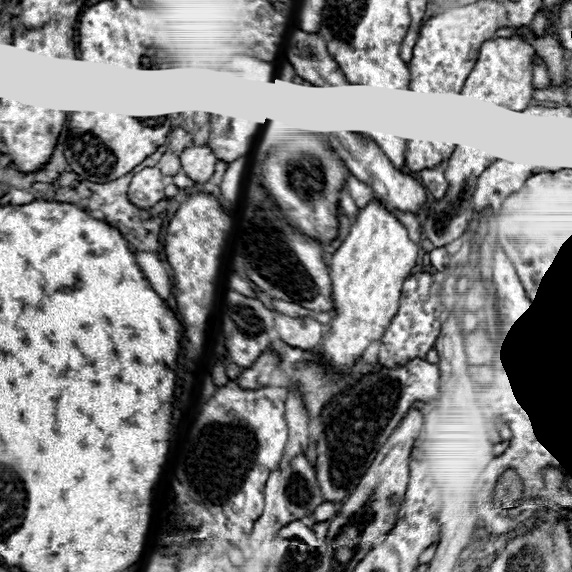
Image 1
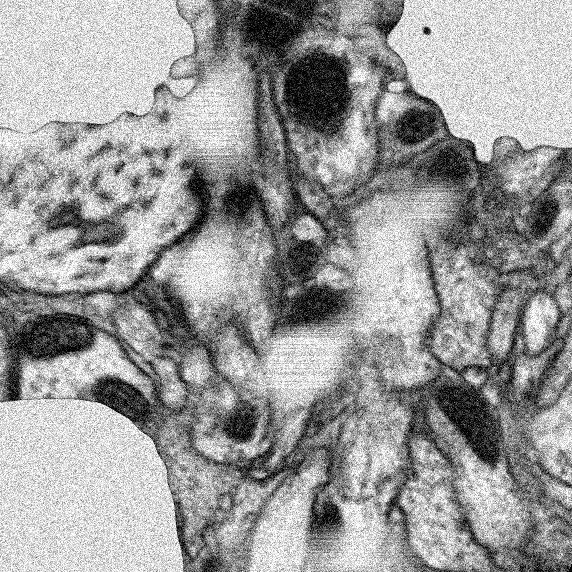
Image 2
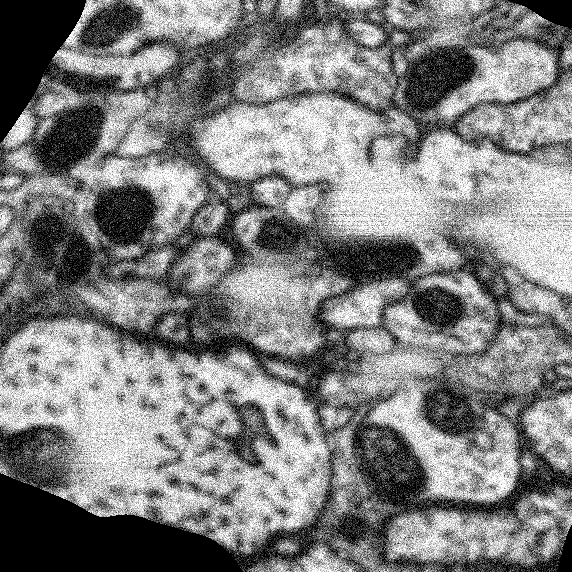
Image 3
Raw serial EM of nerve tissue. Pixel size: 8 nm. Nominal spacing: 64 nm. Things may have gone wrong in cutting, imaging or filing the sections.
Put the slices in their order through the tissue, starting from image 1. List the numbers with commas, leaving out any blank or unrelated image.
1, 2, 3

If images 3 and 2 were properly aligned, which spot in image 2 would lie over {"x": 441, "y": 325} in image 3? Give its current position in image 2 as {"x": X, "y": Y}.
{"x": 218, "y": 424}

